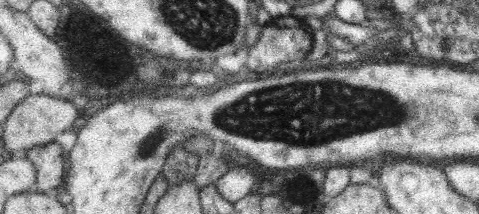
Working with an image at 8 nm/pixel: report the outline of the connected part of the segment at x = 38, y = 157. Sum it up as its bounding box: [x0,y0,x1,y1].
[27,141,65,193]

